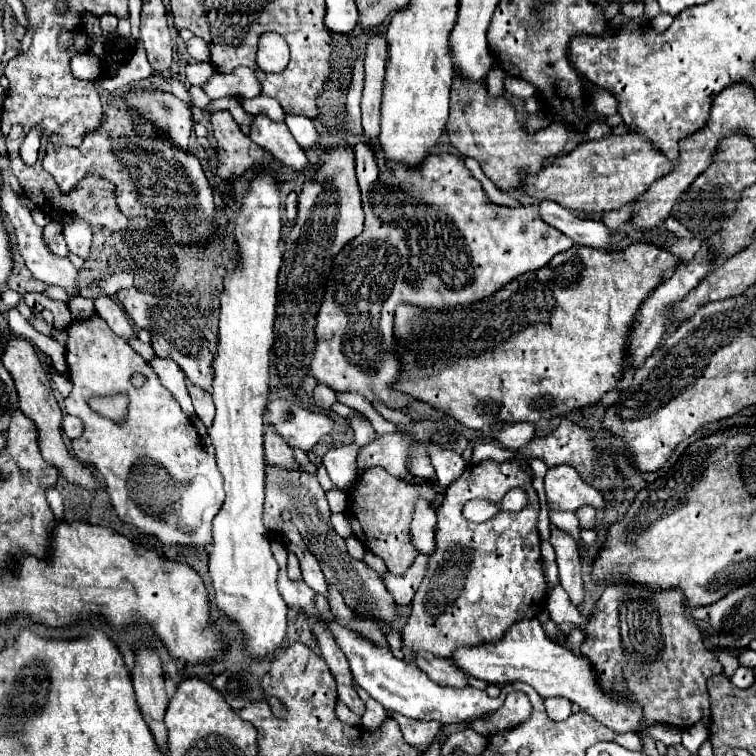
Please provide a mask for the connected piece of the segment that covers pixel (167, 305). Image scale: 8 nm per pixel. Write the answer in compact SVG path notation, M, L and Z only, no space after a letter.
M126 288L126 290L118 290L118 300L124 308L124 312L128 314L128 318L138 326L144 328L152 334L152 348L154 354L158 358L170 358L174 360L186 374L186 378L190 382L194 382L196 386L202 386L204 390L210 390L210 382L212 382L212 354L206 348L206 338L202 334L202 330L198 328L196 320L188 314L188 310L176 300L176 298L168 298L168 296L154 296L154 294L146 294L138 288Z

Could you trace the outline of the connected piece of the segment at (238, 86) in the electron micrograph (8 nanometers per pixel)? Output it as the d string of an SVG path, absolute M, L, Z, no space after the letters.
M238 68L232 74L216 72L206 84L204 92L216 100L222 96L236 96L236 98L256 98L260 96L260 82L252 68Z

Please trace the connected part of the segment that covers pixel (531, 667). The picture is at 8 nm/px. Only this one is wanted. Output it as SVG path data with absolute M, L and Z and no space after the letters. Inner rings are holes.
M528 618L524 622L516 622L510 626L506 634L498 642L486 642L472 648L458 648L452 652L452 662L458 670L466 676L474 676L488 684L512 684L512 682L526 682L530 684L542 698L548 696L562 696L570 702L578 704L582 712L598 718L604 726L614 732L638 732L650 734L654 740L664 742L666 746L680 744L680 730L668 724L654 724L640 728L640 706L626 700L612 700L610 694L604 694L594 678L594 668L582 654L574 654L564 646L552 642L546 634L542 624L536 618Z

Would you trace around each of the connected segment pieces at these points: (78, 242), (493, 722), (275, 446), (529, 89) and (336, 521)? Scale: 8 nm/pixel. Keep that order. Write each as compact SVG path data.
M84 220L68 222L64 224L64 238L68 244L68 250L80 258L88 258L90 254L90 242L92 242L92 230Z
M514 690L508 694L504 706L494 712L492 716L488 716L488 720L480 720L480 722L470 722L464 728L474 728L476 732L484 734L484 736L490 736L494 734L494 730L502 730L502 728L510 728L510 726L516 726L518 722L524 722L528 716L530 716L530 700L524 692L520 690Z
M266 430L266 462L272 466L280 466L286 470L302 470L300 464L296 462L294 450L290 446L286 446L286 442L282 442L282 438L278 438L278 434L270 434L270 430Z
M506 76L506 78L504 78L504 84L506 84L506 92L516 94L516 96L520 96L520 98L530 98L530 96L536 94L536 88L534 88L530 82L522 80L522 78Z
M332 514L332 526L334 526L334 530L336 530L342 538L350 538L350 536L352 536L352 526L350 526L346 514Z

